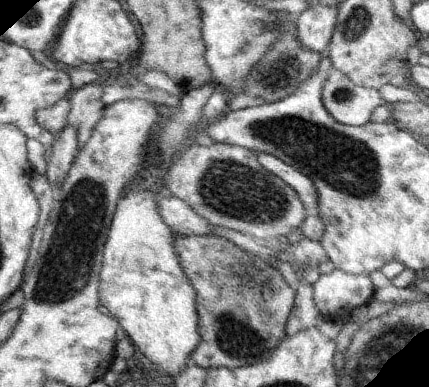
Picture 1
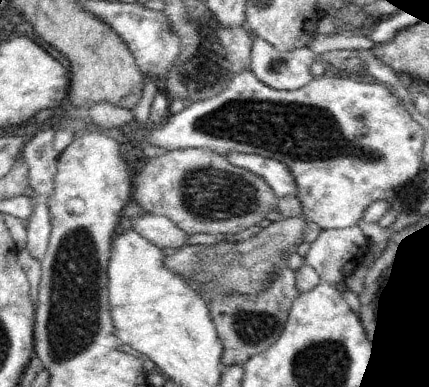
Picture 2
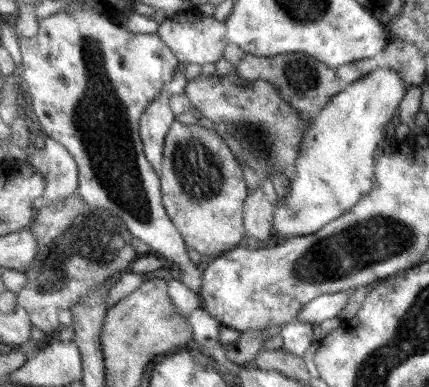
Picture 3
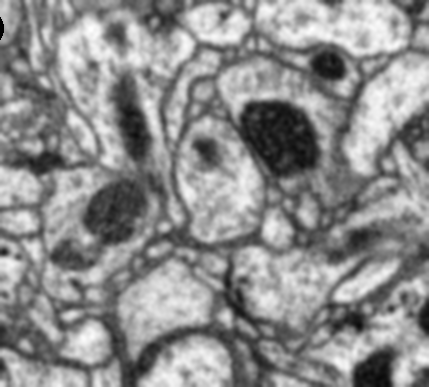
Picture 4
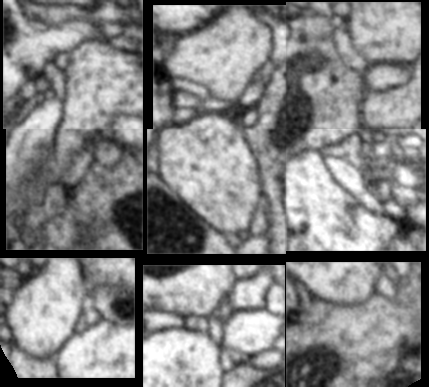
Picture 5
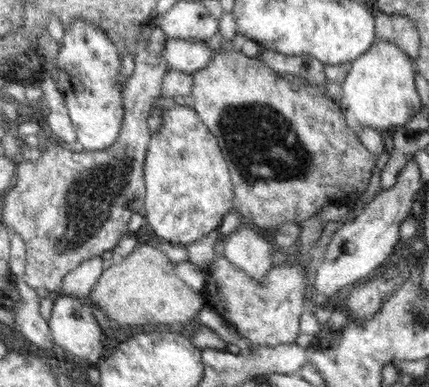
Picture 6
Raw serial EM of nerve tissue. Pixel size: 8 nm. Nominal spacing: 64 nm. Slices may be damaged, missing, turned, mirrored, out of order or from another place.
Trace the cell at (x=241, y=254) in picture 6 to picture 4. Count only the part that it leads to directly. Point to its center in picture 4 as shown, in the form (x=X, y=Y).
(x=279, y=233)

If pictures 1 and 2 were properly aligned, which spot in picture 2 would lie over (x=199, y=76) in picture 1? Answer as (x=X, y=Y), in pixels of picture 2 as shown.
(x=135, y=87)

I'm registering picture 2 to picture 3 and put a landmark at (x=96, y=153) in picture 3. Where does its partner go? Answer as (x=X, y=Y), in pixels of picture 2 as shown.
(x=280, y=113)

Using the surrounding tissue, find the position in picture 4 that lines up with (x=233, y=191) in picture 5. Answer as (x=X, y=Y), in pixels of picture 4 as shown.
(x=201, y=153)

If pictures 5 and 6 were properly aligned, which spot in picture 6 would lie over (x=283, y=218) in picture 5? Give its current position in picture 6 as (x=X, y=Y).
(x=135, y=106)

